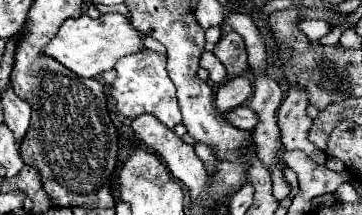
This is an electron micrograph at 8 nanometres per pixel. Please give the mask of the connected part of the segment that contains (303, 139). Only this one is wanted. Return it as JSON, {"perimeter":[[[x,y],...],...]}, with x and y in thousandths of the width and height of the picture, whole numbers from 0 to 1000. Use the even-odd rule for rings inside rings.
{"perimeter":[[[801,400],[796,409],[796,447],[790,465],[779,474],[773,512],[768,512],[768,586],[773,586],[773,614],[779,614],[779,670],[790,698],[840,698],[867,753],[901,753],[901,716],[884,707],[856,651],[851,651],[851,614],[862,595],[862,549],[845,530],[845,428],[829,409],[829,400]]]}

